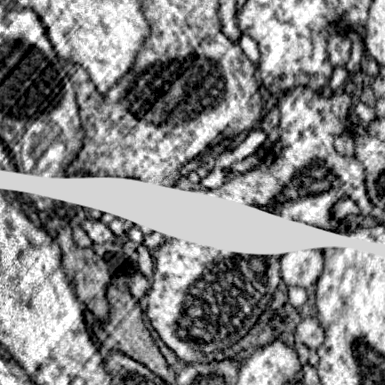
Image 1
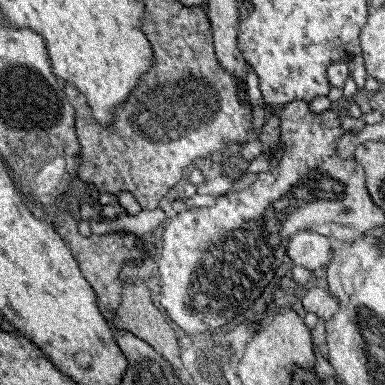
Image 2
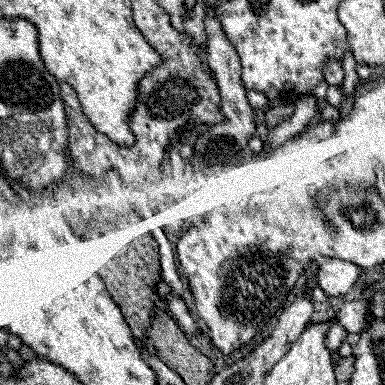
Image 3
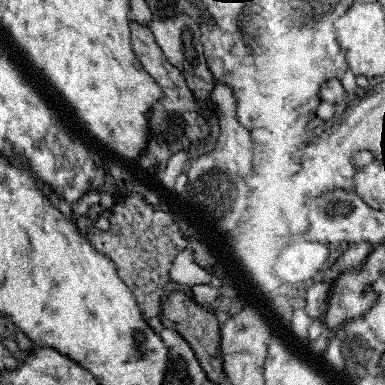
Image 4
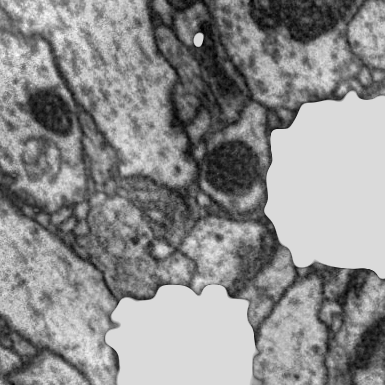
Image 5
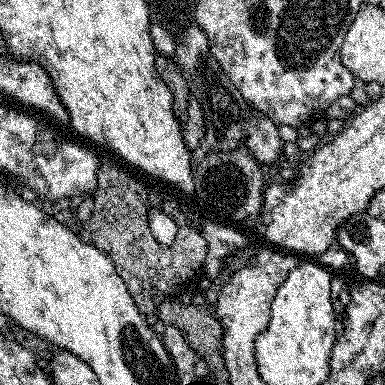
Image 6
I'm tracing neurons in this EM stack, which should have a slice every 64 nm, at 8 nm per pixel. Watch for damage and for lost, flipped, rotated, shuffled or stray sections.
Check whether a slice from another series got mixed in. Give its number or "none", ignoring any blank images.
none

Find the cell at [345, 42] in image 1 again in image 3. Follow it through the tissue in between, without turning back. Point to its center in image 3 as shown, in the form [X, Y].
[335, 74]

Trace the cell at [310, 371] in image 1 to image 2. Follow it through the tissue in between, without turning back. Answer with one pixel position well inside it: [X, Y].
[323, 369]

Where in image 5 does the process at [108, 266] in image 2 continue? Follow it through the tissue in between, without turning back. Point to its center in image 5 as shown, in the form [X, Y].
[119, 239]

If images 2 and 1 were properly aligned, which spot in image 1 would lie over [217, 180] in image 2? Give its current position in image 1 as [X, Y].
[220, 166]

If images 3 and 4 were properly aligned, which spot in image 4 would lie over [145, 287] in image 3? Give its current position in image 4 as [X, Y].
[155, 269]

